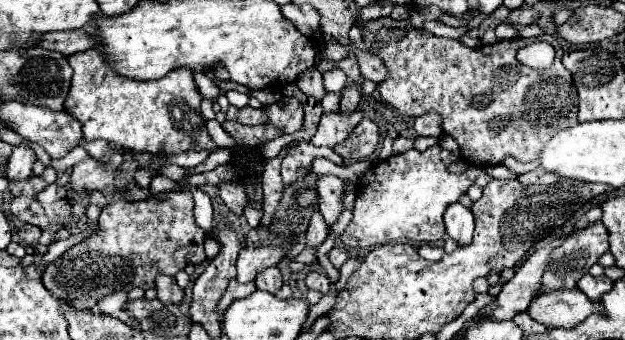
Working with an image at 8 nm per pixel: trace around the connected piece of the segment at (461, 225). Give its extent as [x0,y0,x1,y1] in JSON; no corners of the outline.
[444,201,474,245]

